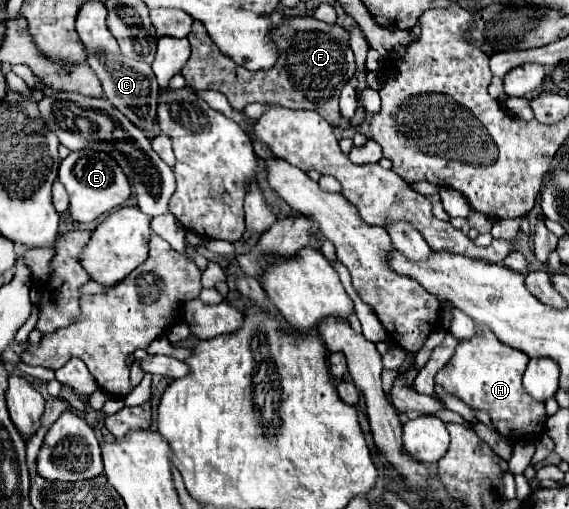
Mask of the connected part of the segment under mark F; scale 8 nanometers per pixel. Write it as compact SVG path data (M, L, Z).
M284 16L284 20L270 30L270 40L278 46L278 60L270 70L246 70L244 66L238 66L232 58L220 52L220 48L208 38L208 32L202 22L194 22L192 32L188 34L188 40L192 44L192 56L182 68L182 76L186 78L186 86L190 86L194 92L202 90L218 90L230 98L230 104L238 110L242 110L250 102L268 102L268 104L280 104L280 106L298 106L304 110L318 112L332 128L338 128L340 122L340 110L338 110L338 98L342 92L342 86L356 74L356 62L354 54L348 46L348 32L340 28L338 24L326 24L310 16Z

